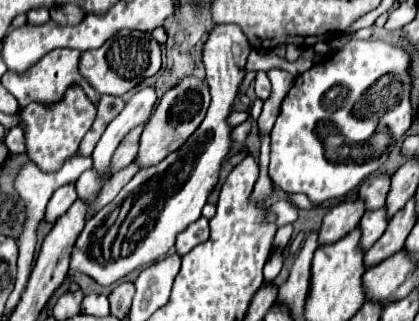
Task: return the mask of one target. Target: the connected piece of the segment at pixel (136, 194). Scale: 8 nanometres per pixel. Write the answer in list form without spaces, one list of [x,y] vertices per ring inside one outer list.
[[[237,25],[213,27],[201,49],[211,89],[207,117],[181,149],[167,155],[161,163],[141,169],[109,205],[87,219],[71,253],[71,271],[87,273],[101,285],[113,285],[133,269],[165,257],[175,245],[175,237],[201,217],[201,209],[219,179],[219,165],[231,147],[231,127],[225,119],[237,97],[249,51],[251,45]]]

